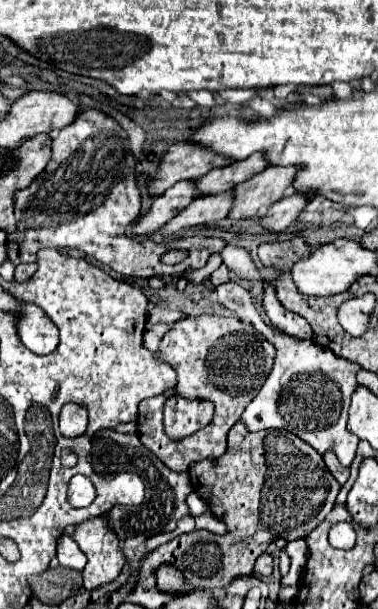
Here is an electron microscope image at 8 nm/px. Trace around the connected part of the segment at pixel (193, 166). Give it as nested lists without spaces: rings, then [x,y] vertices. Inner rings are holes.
[[[193,141],[175,143],[163,155],[161,167],[159,167],[153,183],[149,183],[149,195],[157,197],[157,195],[165,193],[169,187],[173,187],[177,181],[199,179],[205,173],[209,173],[211,169],[225,167],[229,163],[231,163],[229,157],[223,157],[199,143],[193,143]]]

